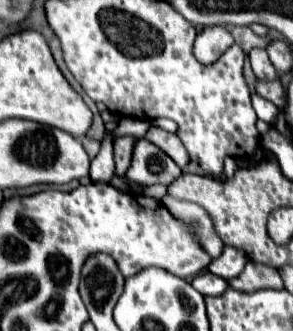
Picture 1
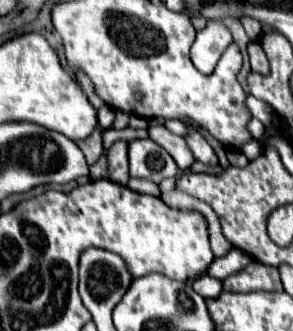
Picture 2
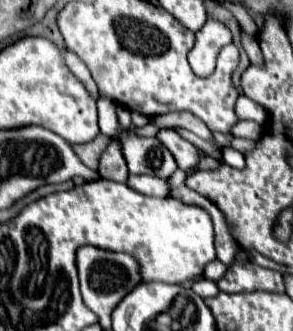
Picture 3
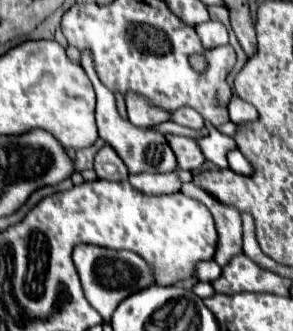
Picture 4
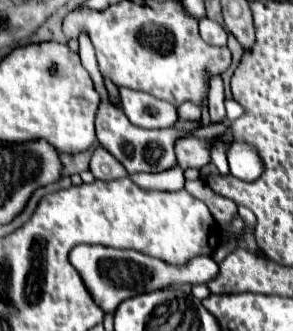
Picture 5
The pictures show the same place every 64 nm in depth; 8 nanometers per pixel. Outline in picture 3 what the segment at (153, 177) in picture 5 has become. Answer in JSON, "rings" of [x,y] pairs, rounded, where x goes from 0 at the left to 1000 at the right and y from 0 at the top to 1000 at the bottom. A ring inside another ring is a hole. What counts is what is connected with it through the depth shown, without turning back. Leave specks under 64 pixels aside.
{"rings":[[[444,532],[437,538],[444,568],[464,580],[485,580],[498,592],[539,592],[560,598],[580,586],[580,556],[567,538],[532,538],[532,532]]]}

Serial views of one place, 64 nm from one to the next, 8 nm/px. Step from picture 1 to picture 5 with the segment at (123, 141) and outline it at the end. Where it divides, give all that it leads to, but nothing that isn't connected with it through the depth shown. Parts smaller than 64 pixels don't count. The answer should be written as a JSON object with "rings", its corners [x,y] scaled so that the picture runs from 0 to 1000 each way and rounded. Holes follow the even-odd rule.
{"rings":[[[341,441],[314,465],[307,520],[334,544],[396,544],[396,538],[430,532],[430,514],[416,508],[416,495],[396,477],[382,477],[382,465],[369,465],[369,453],[355,453]]]}

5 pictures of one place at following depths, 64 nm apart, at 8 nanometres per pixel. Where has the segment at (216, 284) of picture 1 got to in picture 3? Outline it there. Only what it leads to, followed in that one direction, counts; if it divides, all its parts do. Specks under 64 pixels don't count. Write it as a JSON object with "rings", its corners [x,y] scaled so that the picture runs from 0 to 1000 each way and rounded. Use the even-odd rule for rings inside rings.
{"rings":[[[703,840],[669,846],[662,864],[655,864],[655,876],[662,876],[676,894],[689,894],[689,900],[710,900],[710,894],[737,894],[737,888],[744,888],[737,858],[717,852],[717,846],[703,846]]]}

